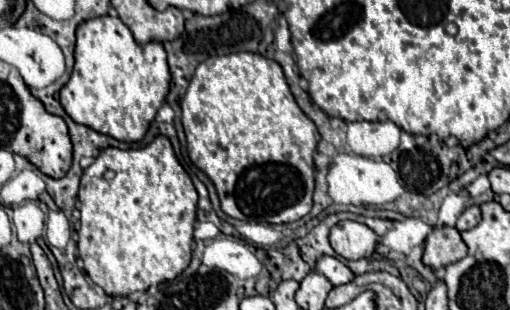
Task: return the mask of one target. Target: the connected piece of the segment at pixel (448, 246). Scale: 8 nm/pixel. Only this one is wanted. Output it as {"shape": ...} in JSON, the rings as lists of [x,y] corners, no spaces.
{"shape":[[[454,226],[434,228],[426,238],[424,264],[438,270],[440,266],[448,266],[452,262],[462,260],[468,254],[468,246],[464,244],[460,232]]]}

